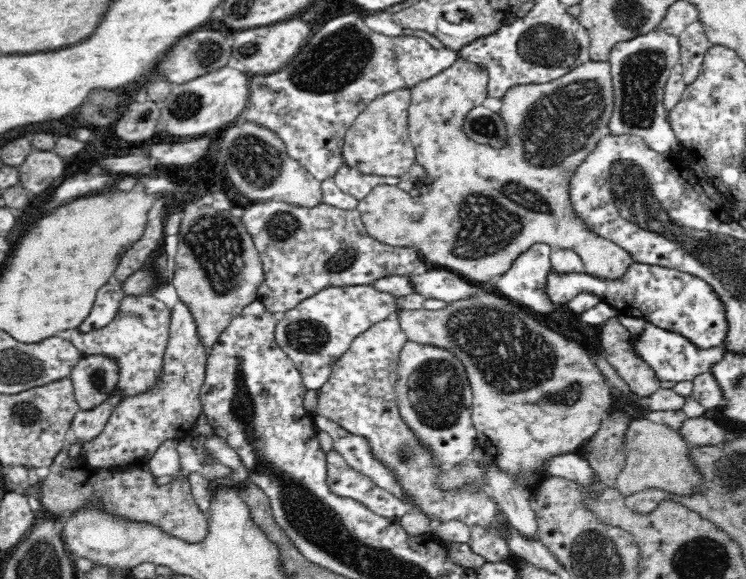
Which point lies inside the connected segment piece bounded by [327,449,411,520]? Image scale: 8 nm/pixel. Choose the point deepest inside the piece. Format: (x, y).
(342, 479)

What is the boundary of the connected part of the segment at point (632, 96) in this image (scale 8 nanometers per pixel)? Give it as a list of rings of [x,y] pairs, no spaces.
[[[660,28],[648,34],[636,35],[626,42],[616,43],[609,62],[613,82],[613,113],[609,132],[617,137],[622,134],[636,135],[659,153],[676,152],[678,142],[667,119],[663,96],[672,69],[681,63],[678,37]]]

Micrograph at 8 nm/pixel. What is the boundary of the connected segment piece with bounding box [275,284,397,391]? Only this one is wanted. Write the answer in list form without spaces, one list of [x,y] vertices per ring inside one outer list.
[[[372,285],[330,287],[317,291],[311,297],[305,298],[297,307],[287,310],[277,317],[275,326],[275,341],[284,351],[294,366],[300,371],[304,386],[317,391],[331,376],[332,365],[350,348],[351,342],[361,332],[372,328],[377,322],[383,321],[397,308],[397,297],[389,292],[382,292]]]

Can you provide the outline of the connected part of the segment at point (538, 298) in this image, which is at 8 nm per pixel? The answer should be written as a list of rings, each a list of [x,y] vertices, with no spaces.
[[[536,243],[533,244],[526,252],[523,252],[512,263],[511,269],[505,275],[500,277],[497,288],[500,290],[501,296],[509,299],[515,304],[526,304],[536,312],[542,314],[550,314],[556,306],[548,299],[544,284],[546,284],[546,276],[551,268],[551,252],[549,244]]]

